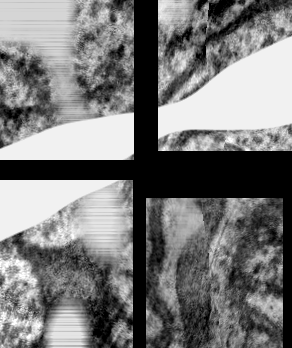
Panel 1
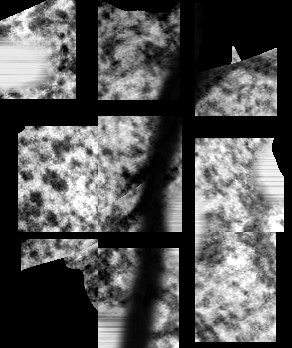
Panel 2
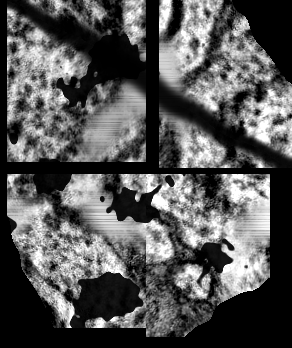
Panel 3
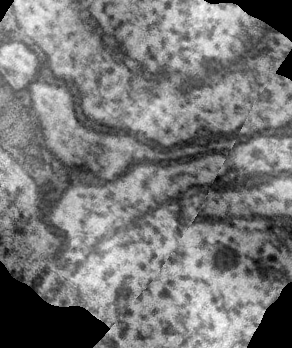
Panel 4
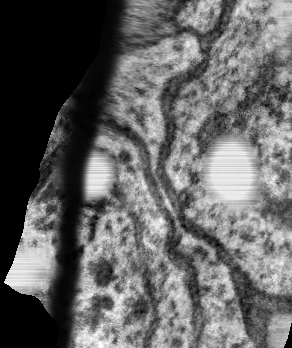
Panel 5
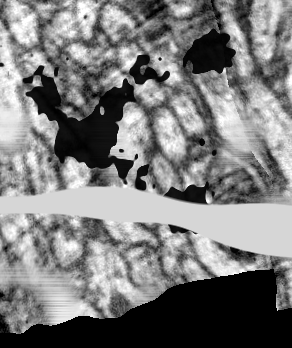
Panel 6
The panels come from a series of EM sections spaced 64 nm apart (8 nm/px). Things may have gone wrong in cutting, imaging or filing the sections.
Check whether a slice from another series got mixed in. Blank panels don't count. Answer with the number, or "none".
6

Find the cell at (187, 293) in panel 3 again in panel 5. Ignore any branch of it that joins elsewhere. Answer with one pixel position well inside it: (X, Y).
(205, 11)

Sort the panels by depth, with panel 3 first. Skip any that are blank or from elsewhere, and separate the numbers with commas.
3, 4, 5, 2, 1

